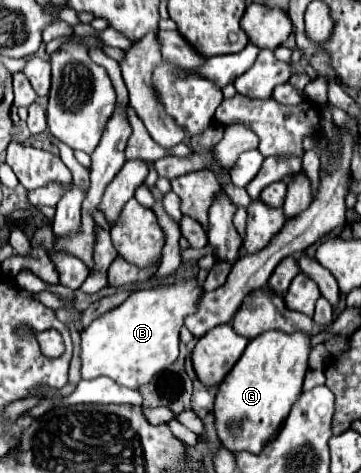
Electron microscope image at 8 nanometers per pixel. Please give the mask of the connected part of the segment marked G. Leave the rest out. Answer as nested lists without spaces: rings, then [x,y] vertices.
[[[268,330],[248,342],[242,358],[220,384],[214,404],[218,438],[230,452],[246,450],[256,454],[262,452],[264,444],[276,438],[280,424],[284,424],[284,416],[288,416],[292,400],[302,392],[310,348],[308,332],[284,334]]]

